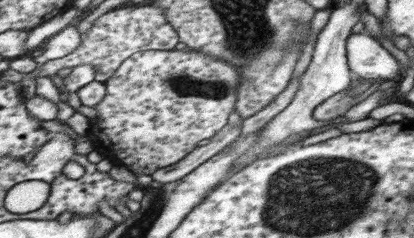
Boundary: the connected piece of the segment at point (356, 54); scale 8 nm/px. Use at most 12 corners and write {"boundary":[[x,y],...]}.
{"boundary":[[364,31],[347,37],[348,70],[398,80],[397,61]]}

